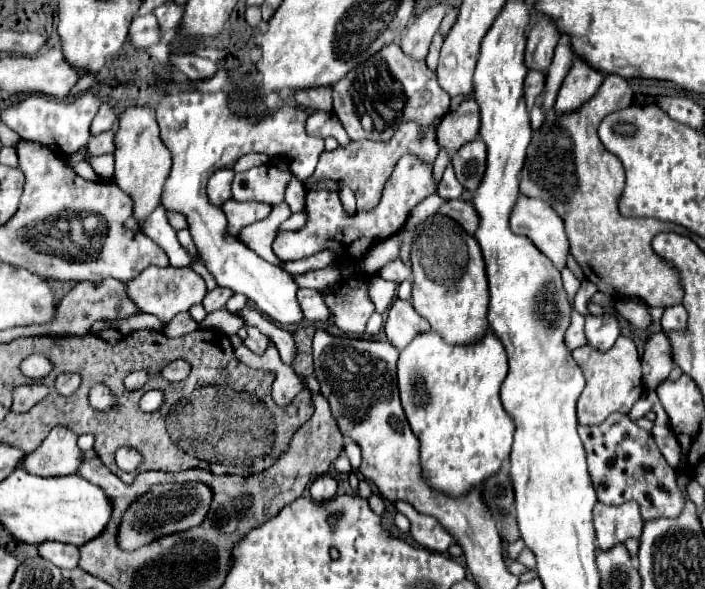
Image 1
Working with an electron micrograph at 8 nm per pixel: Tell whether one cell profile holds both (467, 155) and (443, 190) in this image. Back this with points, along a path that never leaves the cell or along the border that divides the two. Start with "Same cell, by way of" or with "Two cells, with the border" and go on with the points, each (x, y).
Two cells, with the border (450, 164), (452, 164), (456, 178), (459, 180), (459, 183), (464, 187), (464, 190)

